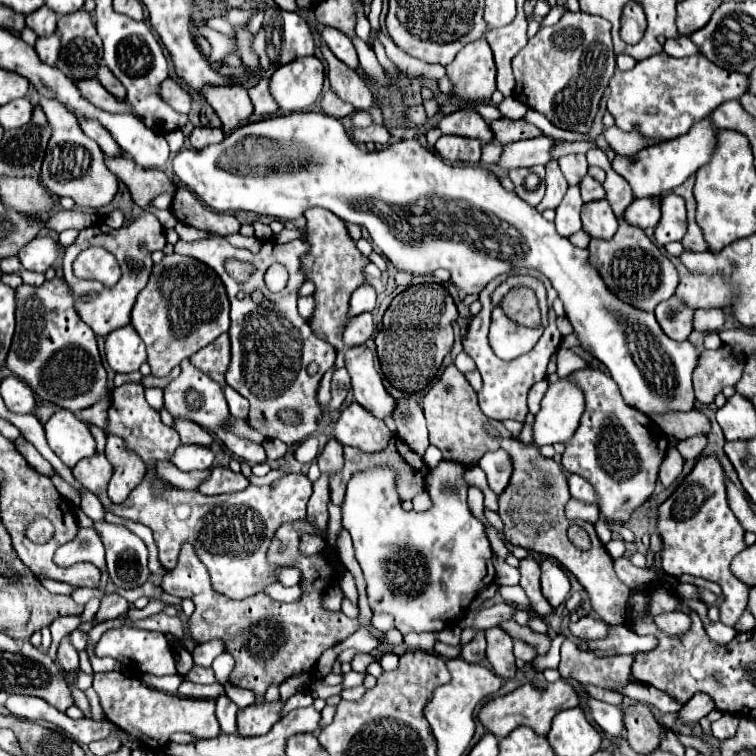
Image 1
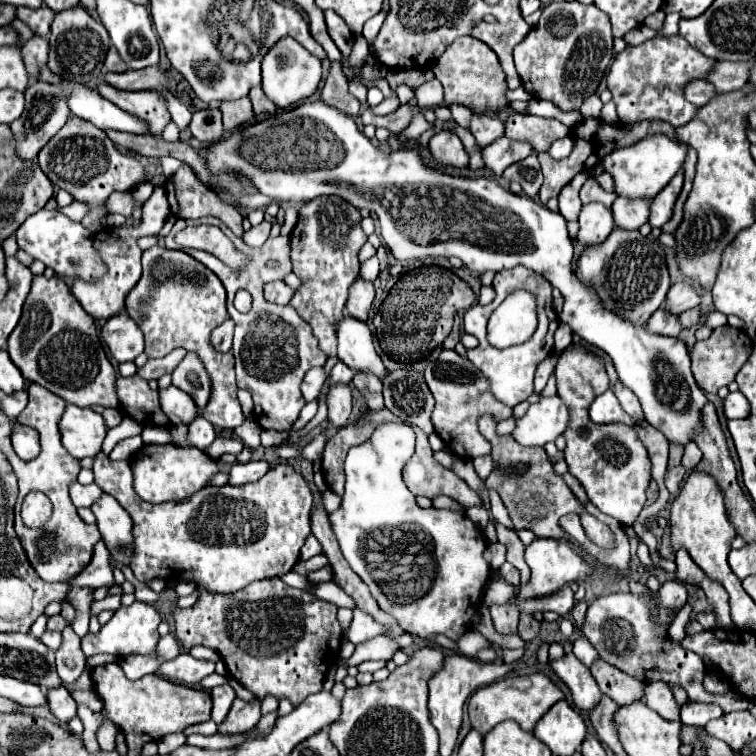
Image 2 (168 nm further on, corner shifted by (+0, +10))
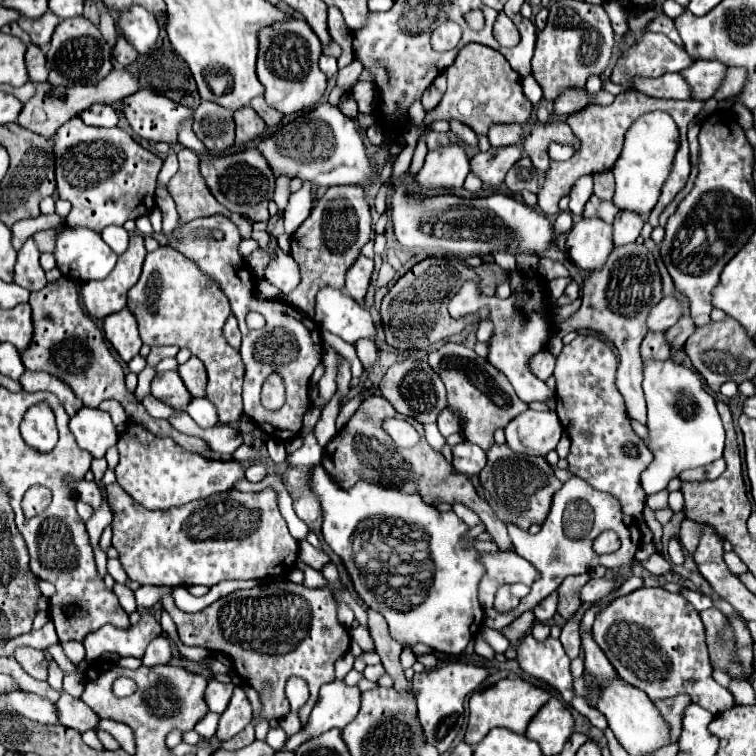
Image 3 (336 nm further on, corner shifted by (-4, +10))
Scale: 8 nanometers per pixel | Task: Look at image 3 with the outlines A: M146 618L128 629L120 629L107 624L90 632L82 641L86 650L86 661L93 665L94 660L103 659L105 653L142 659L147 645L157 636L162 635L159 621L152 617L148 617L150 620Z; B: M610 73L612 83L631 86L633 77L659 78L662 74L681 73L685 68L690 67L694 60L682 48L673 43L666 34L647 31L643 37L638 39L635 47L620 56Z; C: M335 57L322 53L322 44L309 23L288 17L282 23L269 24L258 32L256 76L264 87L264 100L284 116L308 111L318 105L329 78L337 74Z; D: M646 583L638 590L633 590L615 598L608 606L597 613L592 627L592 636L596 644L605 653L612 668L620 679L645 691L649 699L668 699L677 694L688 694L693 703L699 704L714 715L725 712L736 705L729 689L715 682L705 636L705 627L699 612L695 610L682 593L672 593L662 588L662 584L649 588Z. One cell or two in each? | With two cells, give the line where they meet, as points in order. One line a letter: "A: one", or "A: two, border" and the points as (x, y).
A: one
B: one
C: two, border (322, 53), (319, 56), (318, 65), (319, 69), (328, 78)
D: one

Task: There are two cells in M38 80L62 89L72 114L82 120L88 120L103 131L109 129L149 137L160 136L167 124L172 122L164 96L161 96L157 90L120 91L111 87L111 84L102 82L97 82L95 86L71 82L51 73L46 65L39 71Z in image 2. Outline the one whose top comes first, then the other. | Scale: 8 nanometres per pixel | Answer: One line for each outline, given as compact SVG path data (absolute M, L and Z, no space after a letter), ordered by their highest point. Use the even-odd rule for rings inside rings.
M43 66L38 74L38 80L41 82L47 82L52 86L62 89L64 96L66 96L67 106L71 109L72 114L79 116L82 120L88 120L93 123L100 130L115 130L118 132L125 132L129 134L144 135L152 137L153 132L150 132L150 128L147 123L144 123L143 119L139 119L139 116L131 115L129 112L123 111L119 106L111 103L110 100L106 100L103 96L99 95L99 92L95 89L95 86L85 83L76 83L64 80L61 76L56 76L50 72L48 66Z
M97 82L95 89L99 95L110 100L123 111L143 119L153 135L160 136L167 124L172 122L164 96L161 96L157 90L120 91L111 87L111 84L102 82Z

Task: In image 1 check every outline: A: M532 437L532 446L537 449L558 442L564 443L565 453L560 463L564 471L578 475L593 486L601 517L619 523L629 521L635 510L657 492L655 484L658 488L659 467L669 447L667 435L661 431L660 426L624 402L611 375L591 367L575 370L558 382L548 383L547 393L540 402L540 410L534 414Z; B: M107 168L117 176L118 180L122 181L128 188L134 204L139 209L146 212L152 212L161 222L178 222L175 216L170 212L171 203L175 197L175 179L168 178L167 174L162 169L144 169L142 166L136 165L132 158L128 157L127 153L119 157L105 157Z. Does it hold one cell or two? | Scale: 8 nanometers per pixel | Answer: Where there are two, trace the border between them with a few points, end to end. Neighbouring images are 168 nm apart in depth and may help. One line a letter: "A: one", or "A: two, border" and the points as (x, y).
A: two, border (567, 377), (580, 390), (584, 402), (583, 411), (575, 431), (563, 442)
B: two, border (173, 189), (160, 193), (150, 202), (156, 208), (169, 209)

